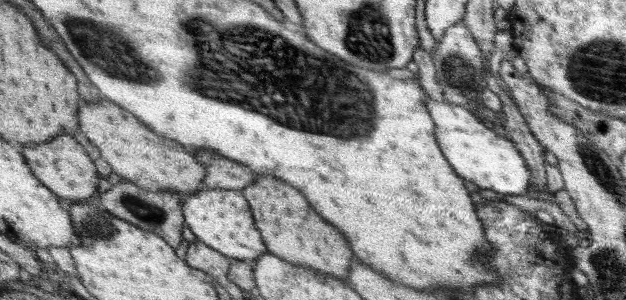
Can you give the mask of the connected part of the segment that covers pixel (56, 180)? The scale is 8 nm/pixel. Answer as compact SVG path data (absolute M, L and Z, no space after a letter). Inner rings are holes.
M60 136L58 140L40 146L24 146L30 168L50 190L53 190L66 203L79 200L90 200L96 196L103 178L98 172L96 161L90 157L89 150L82 145L77 136Z

